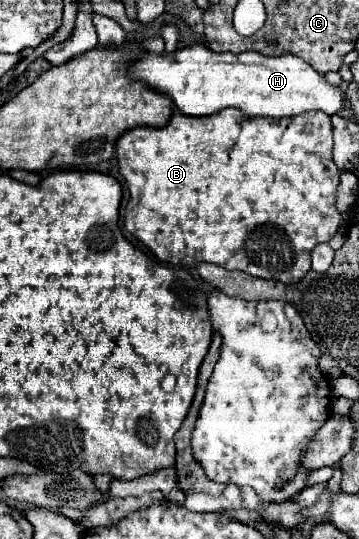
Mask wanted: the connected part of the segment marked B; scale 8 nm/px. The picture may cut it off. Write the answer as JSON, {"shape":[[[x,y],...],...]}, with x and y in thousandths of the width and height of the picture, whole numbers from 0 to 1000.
{"shape":[[[487,204],[471,219],[471,226],[448,237],[421,234],[382,234],[354,245],[343,245],[320,263],[320,286],[331,301],[331,319],[354,338],[359,349],[359,375],[348,386],[348,427],[370,434],[382,445],[393,445],[443,482],[504,494],[504,479],[538,475],[543,486],[593,486],[604,494],[621,494],[632,501],[671,501],[716,516],[749,516],[777,519],[794,527],[833,523],[866,497],[861,475],[866,460],[889,449],[916,449],[922,438],[939,430],[950,416],[950,397],[933,386],[933,353],[944,341],[944,312],[933,308],[922,282],[889,282],[889,278],[922,278],[928,275],[928,237],[922,219],[905,208],[855,208],[833,212],[799,223],[688,223],[682,215],[666,215],[666,208],[604,208],[599,215],[532,217],[510,215],[499,204]]]}

